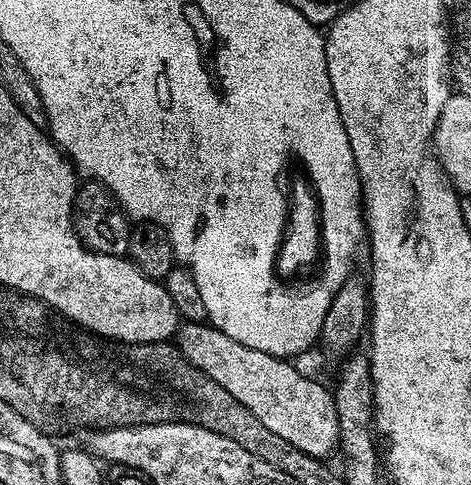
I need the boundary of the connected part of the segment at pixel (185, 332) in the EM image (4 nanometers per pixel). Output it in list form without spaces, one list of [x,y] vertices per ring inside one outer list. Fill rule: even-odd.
[[[207,322],[185,323],[178,332],[178,351],[189,364],[242,402],[242,406],[246,406],[270,434],[286,438],[290,446],[298,446],[298,450],[317,458],[328,458],[332,451],[337,451],[340,419],[336,413],[336,397],[320,385],[319,379],[311,380],[306,374],[298,374],[291,359],[250,350],[250,346],[226,338],[222,330]]]

